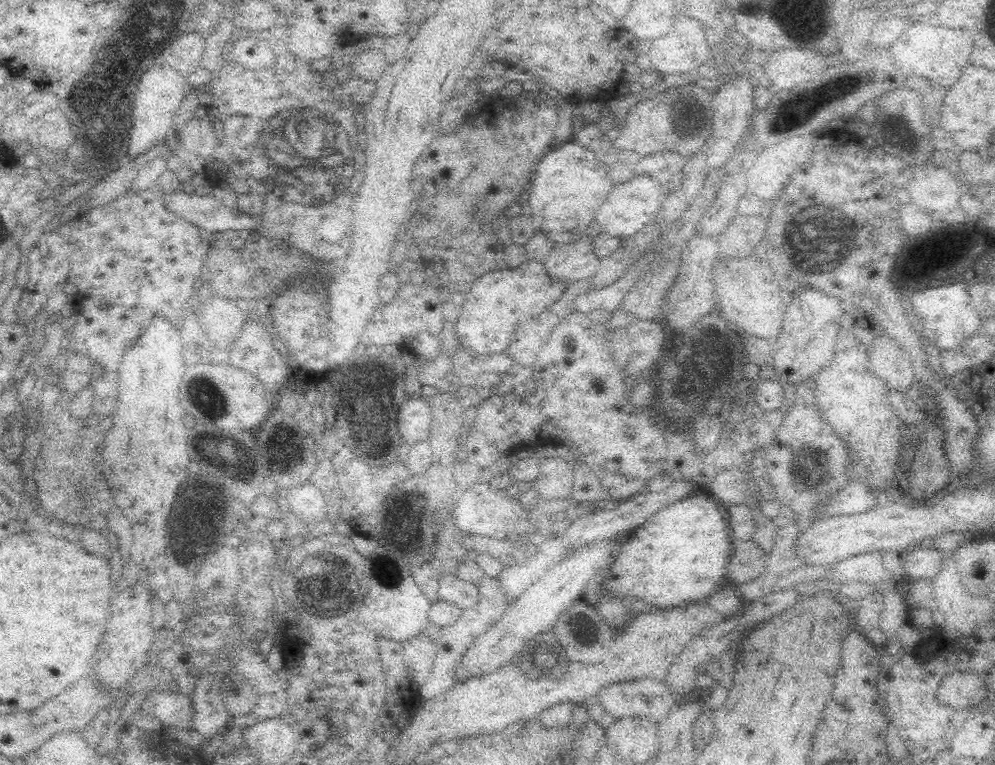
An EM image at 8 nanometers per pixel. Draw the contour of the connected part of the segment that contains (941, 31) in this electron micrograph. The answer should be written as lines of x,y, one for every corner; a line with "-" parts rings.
922,24
910,26
894,44
892,44
892,58
906,76
920,76
940,86
952,86
958,82
960,70
970,62
972,42
968,40
968,30
946,30
946,28
928,28

